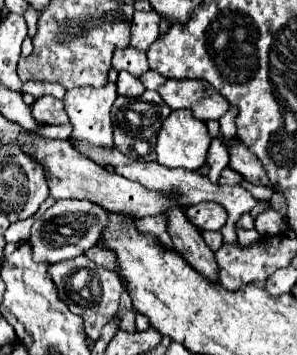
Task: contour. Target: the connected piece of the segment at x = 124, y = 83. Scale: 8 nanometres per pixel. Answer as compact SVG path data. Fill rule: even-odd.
M120 73L116 85L118 85L118 95L124 95L124 97L140 97L146 91L140 79L132 77L130 73Z

